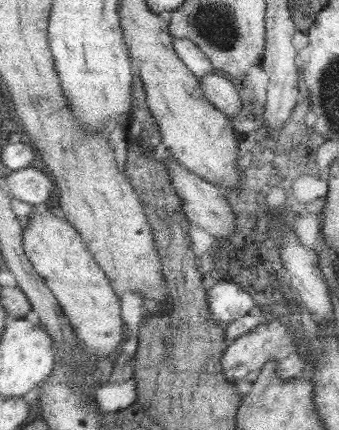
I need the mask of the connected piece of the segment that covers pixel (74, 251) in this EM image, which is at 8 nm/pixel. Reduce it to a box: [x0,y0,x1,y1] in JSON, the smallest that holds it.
[22,208,123,357]

